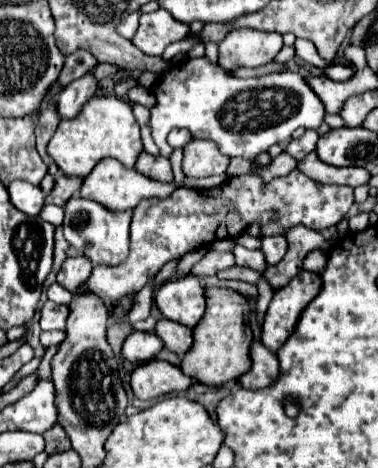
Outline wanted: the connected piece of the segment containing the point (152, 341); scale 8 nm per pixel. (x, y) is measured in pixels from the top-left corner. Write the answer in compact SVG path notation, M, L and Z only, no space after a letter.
M131 332L123 342L123 358L133 364L149 362L161 348L163 342L153 332Z

